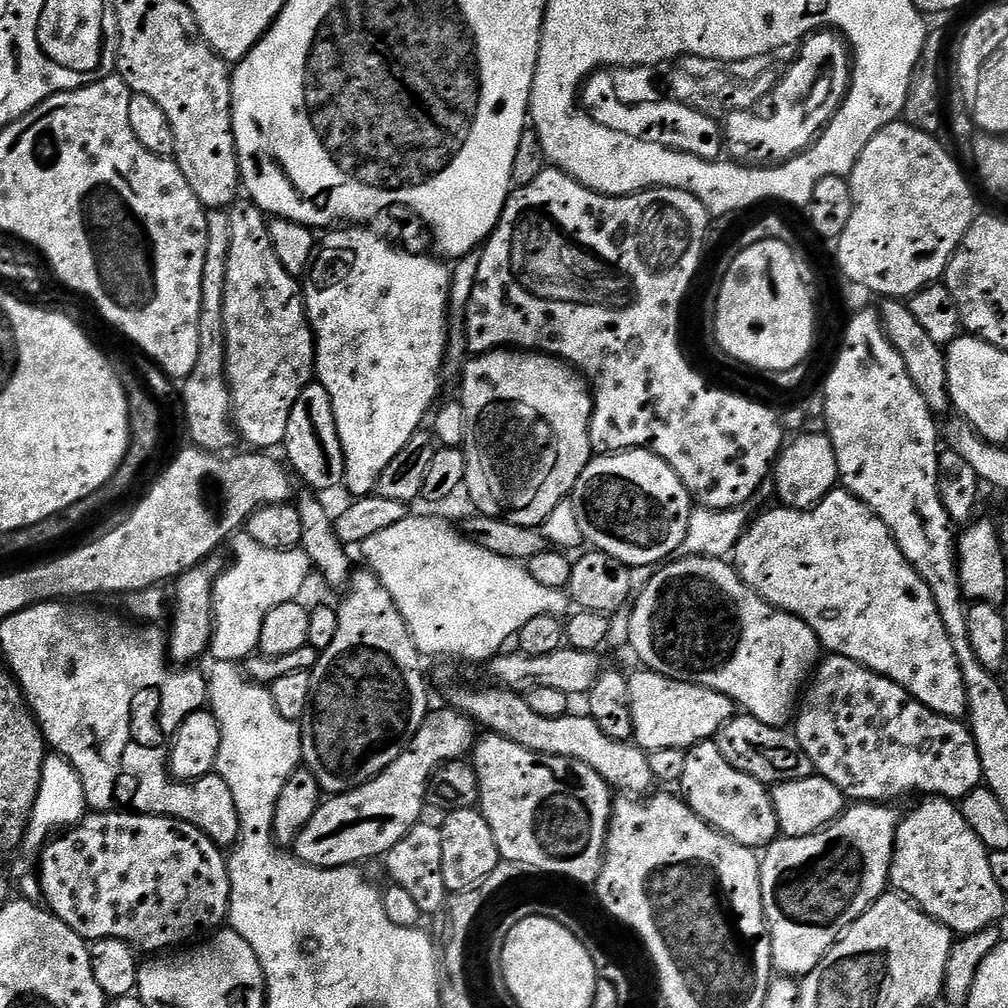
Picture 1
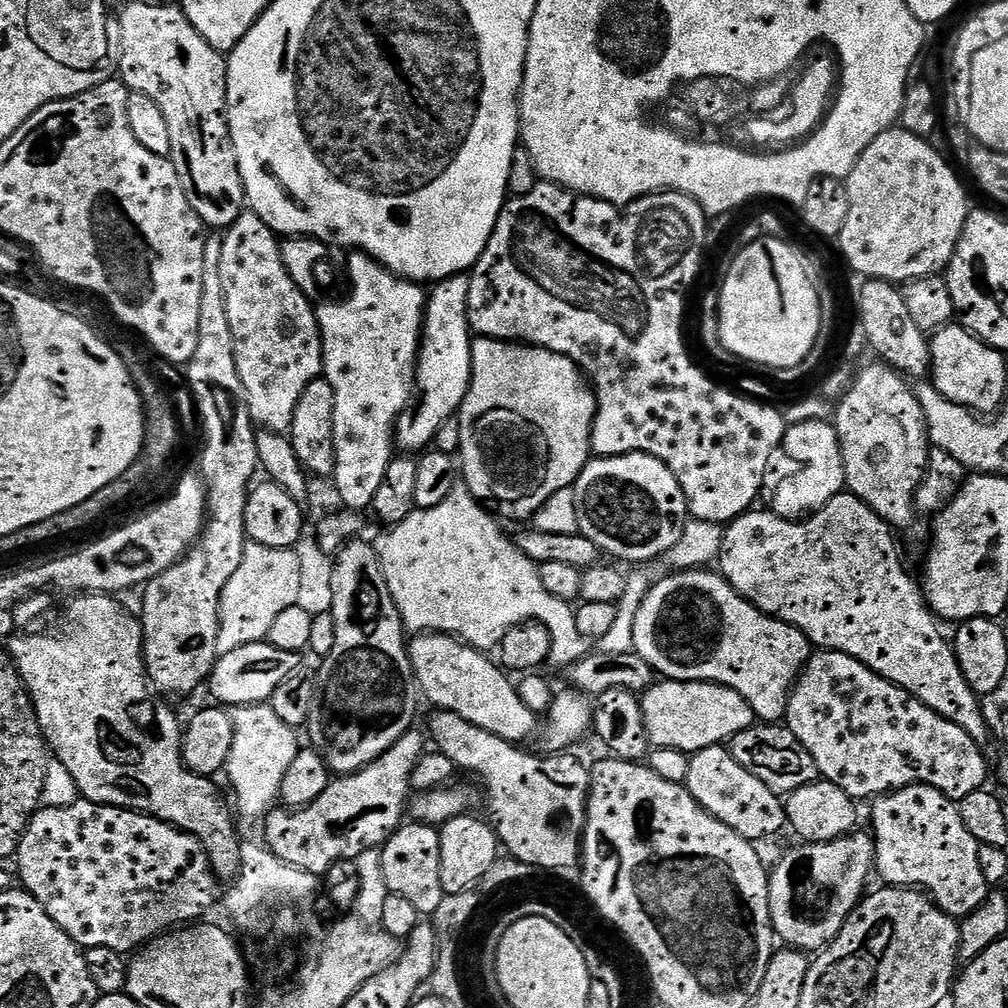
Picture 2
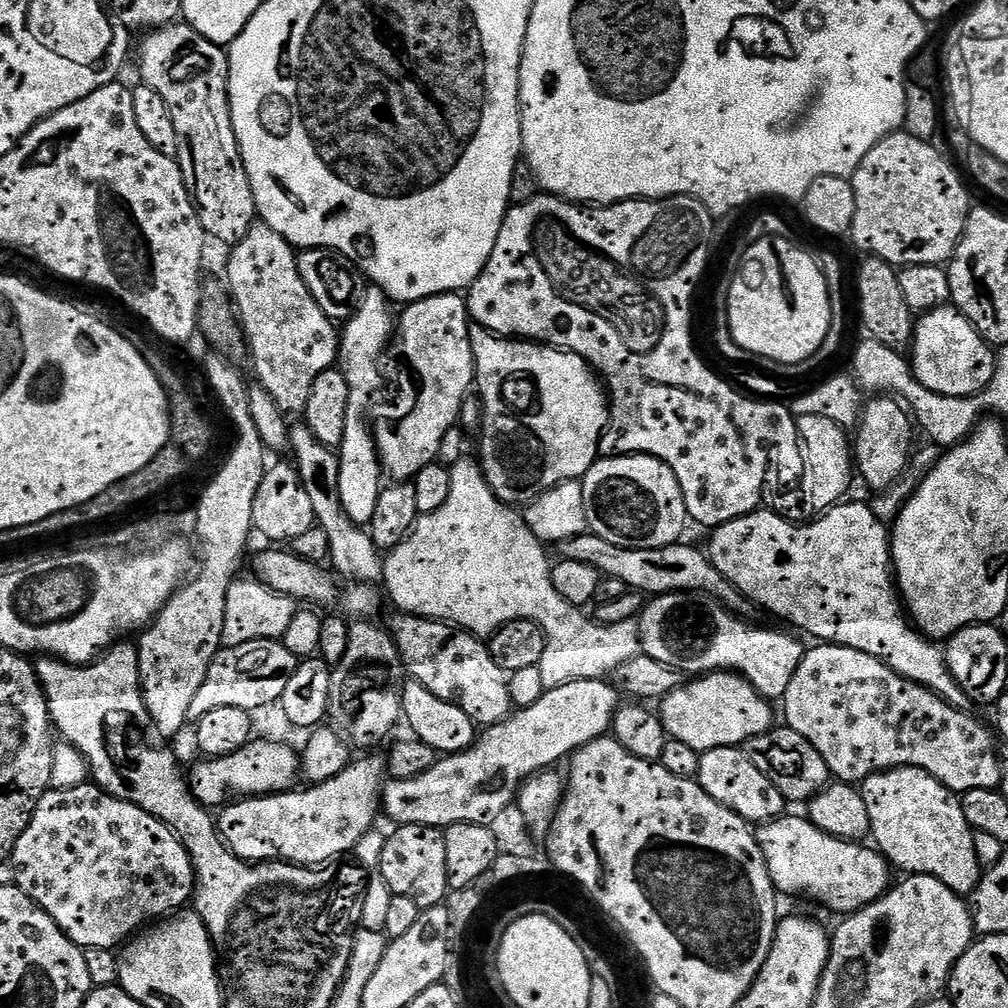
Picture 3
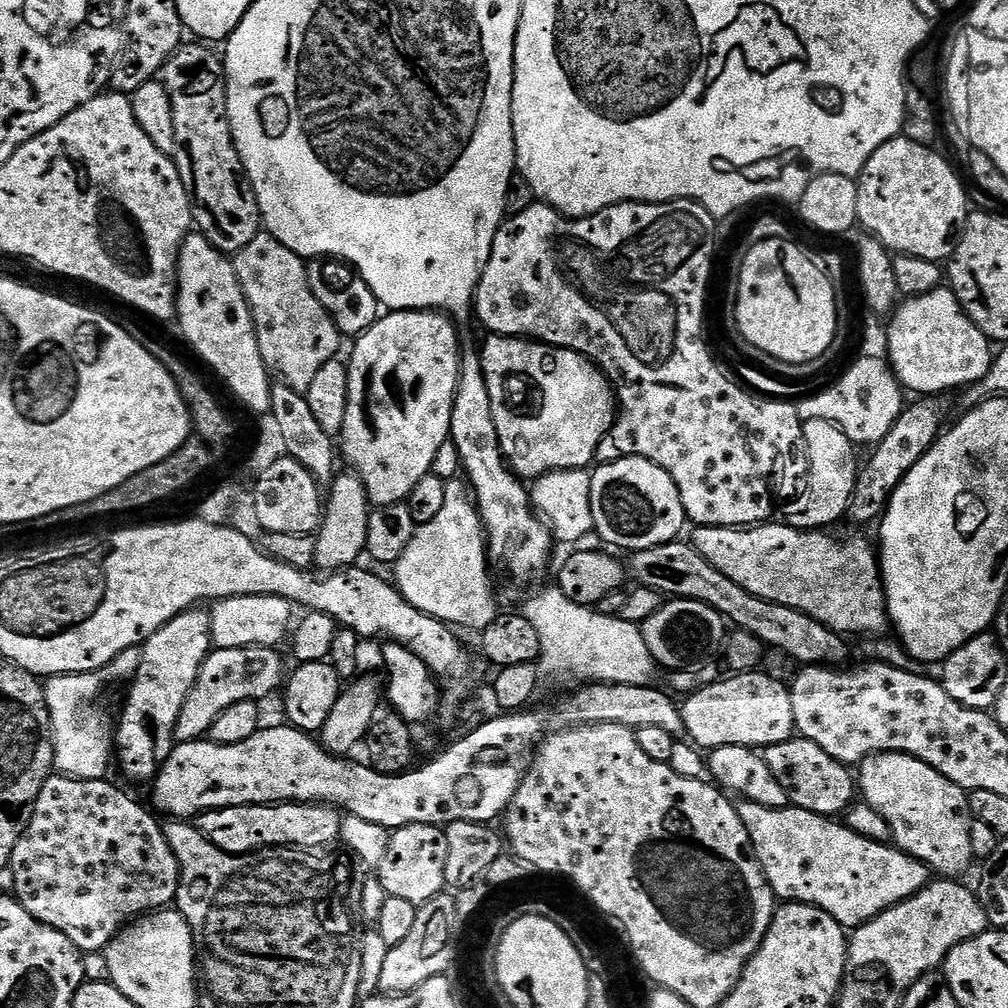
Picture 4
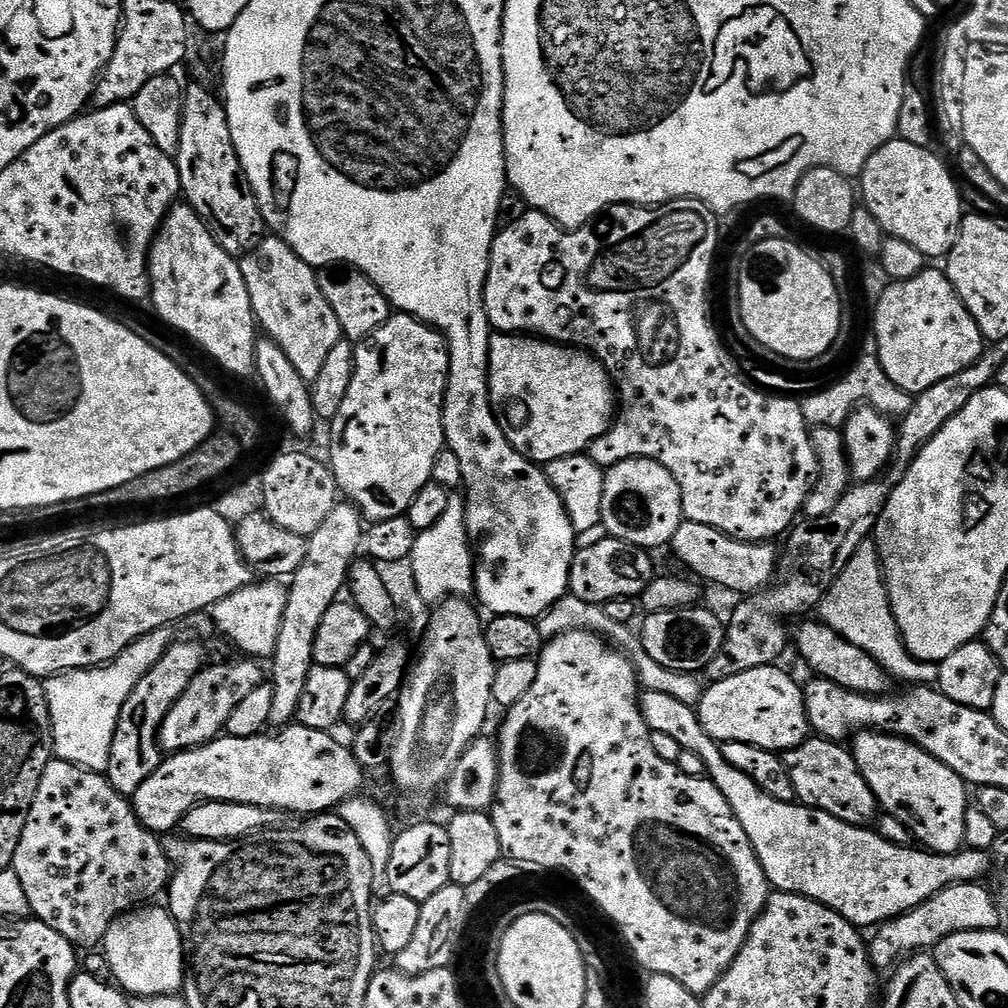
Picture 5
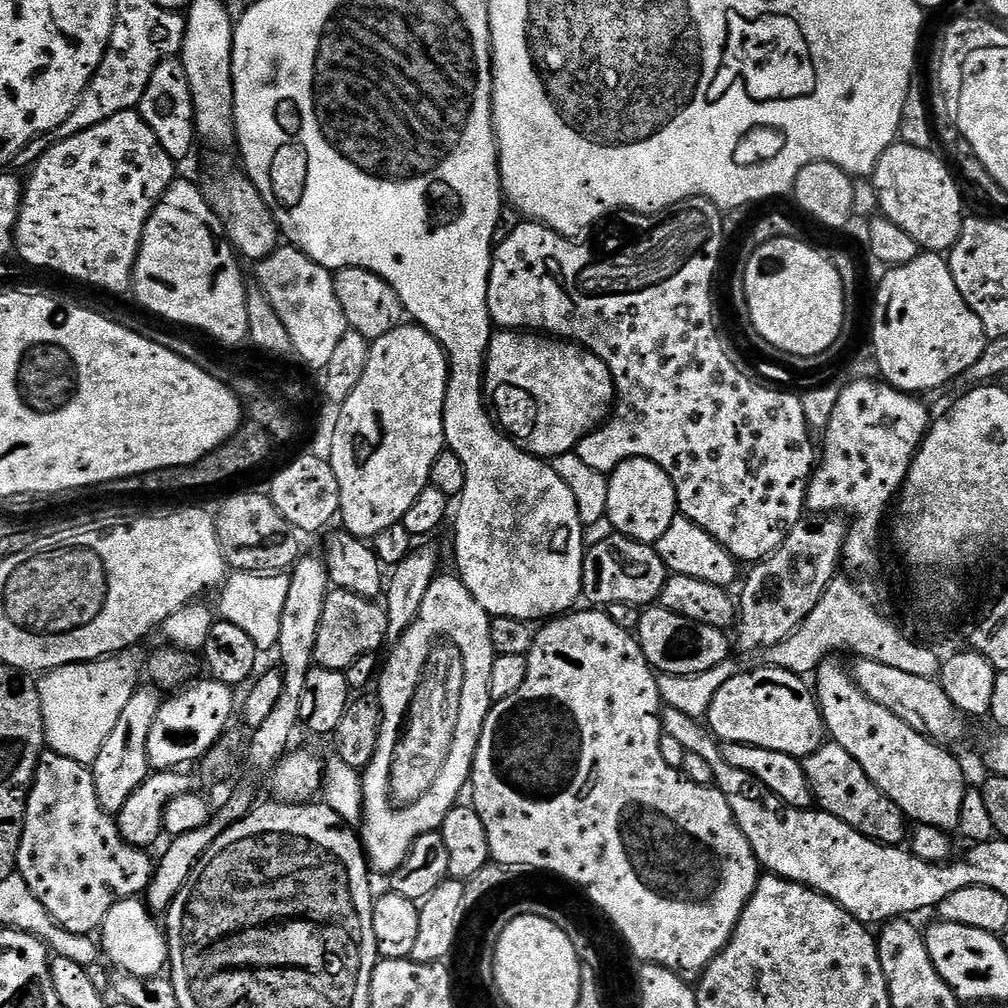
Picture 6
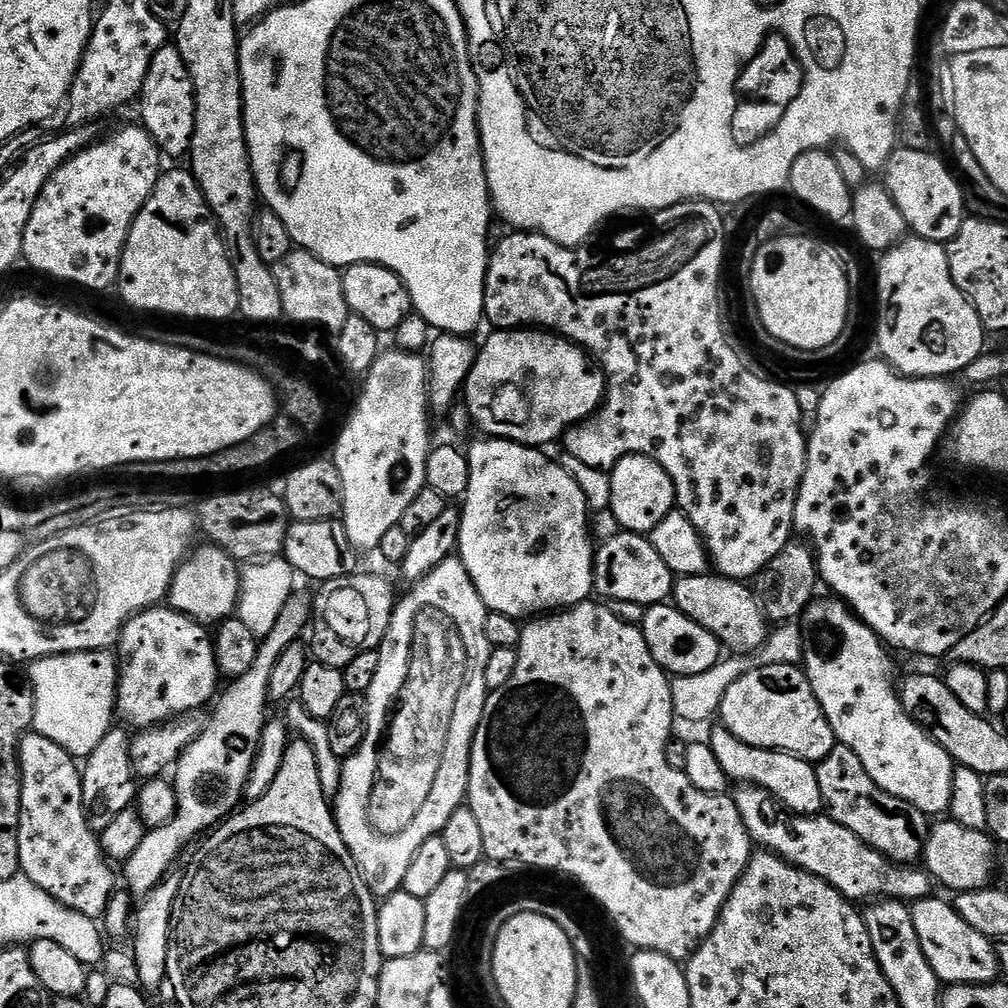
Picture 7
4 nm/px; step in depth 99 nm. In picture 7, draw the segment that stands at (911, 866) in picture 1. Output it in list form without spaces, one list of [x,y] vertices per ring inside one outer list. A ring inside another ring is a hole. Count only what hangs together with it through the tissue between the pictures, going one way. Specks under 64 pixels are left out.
[[[813,599],[798,627],[804,638],[802,671],[837,741],[858,754],[866,774],[886,794],[910,802],[929,818],[943,817],[952,797],[952,756],[904,711],[892,682],[896,668],[880,637],[846,604],[833,601]]]

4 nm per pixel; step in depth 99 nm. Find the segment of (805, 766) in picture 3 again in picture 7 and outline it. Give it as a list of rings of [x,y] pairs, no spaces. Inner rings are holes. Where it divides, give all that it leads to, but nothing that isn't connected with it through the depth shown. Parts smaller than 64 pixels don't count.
[[[837,743],[826,758],[816,764],[818,786],[822,786],[822,798],[826,815],[834,822],[846,826],[850,834],[862,838],[866,846],[878,850],[888,860],[896,864],[912,866],[924,855],[924,843],[930,827],[929,817],[922,810],[910,806],[902,798],[894,798],[894,794],[886,794],[866,774],[862,762],[858,762],[858,754],[846,745]]]

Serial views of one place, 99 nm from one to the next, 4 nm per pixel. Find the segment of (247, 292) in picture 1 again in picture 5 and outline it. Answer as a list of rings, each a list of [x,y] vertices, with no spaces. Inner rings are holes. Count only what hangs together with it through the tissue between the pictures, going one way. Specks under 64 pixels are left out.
[[[275,234],[265,235],[258,246],[239,257],[238,263],[257,325],[286,350],[286,358],[304,380],[316,380],[330,350],[342,338],[338,318],[334,318],[330,302],[322,295],[322,286],[318,286],[317,269],[298,258],[294,249]]]

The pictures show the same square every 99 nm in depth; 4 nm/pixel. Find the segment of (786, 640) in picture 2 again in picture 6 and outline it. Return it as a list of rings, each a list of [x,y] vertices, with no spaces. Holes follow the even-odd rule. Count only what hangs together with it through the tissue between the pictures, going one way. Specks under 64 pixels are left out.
[[[659,606],[645,607],[640,614],[638,629],[640,648],[646,654],[653,669],[665,676],[702,674],[702,670],[710,670],[723,660],[729,659],[730,640],[724,636],[727,635],[723,628],[699,624]]]

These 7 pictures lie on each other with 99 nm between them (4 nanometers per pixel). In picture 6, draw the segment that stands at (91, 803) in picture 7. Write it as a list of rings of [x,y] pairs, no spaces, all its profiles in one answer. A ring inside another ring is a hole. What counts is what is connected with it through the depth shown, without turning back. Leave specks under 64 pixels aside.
[[[155,687],[137,688],[130,702],[126,702],[114,730],[110,730],[110,738],[106,738],[102,750],[98,750],[98,758],[90,765],[94,790],[98,790],[98,802],[104,812],[120,812],[130,799],[130,794],[134,794],[134,790],[138,790],[138,786],[142,786],[142,782],[150,775],[146,742],[150,738],[150,726],[154,726],[154,718],[161,703],[161,693]]]

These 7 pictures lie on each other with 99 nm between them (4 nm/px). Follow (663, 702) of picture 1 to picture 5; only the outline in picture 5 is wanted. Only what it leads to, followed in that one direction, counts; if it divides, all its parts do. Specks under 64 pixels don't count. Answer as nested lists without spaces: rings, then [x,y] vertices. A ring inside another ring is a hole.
[[[780,666],[746,670],[745,673],[709,683],[699,702],[700,721],[715,740],[746,742],[777,754],[797,748],[809,739],[804,689],[795,684]]]

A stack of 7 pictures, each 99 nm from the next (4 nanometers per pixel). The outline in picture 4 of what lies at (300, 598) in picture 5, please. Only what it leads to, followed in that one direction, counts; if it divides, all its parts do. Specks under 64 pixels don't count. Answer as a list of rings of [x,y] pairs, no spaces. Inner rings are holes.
[[[344,470],[333,479],[330,485],[330,491],[326,496],[326,507],[322,512],[320,527],[315,533],[316,537],[316,562],[315,567],[323,570],[325,573],[339,572],[342,568],[351,568],[357,563],[356,560],[366,552],[366,526],[368,525],[368,513],[370,505],[368,495],[364,489],[364,483],[356,477],[356,473],[351,470]]]

